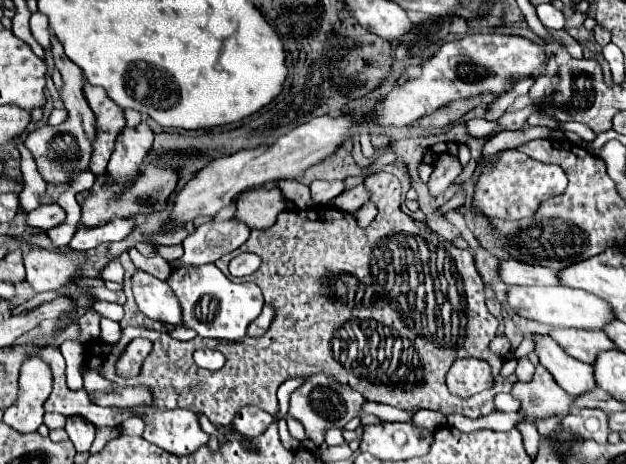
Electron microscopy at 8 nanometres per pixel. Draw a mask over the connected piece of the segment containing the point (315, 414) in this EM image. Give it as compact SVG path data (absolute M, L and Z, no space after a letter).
M314 374L310 376L300 388L296 388L290 396L290 412L288 416L300 420L306 428L308 438L316 444L316 448L320 448L320 444L324 442L324 430L328 428L344 428L352 418L356 418L362 412L362 404L366 402L366 398L356 392L354 388L340 384L338 380L334 380L334 376L328 374Z

